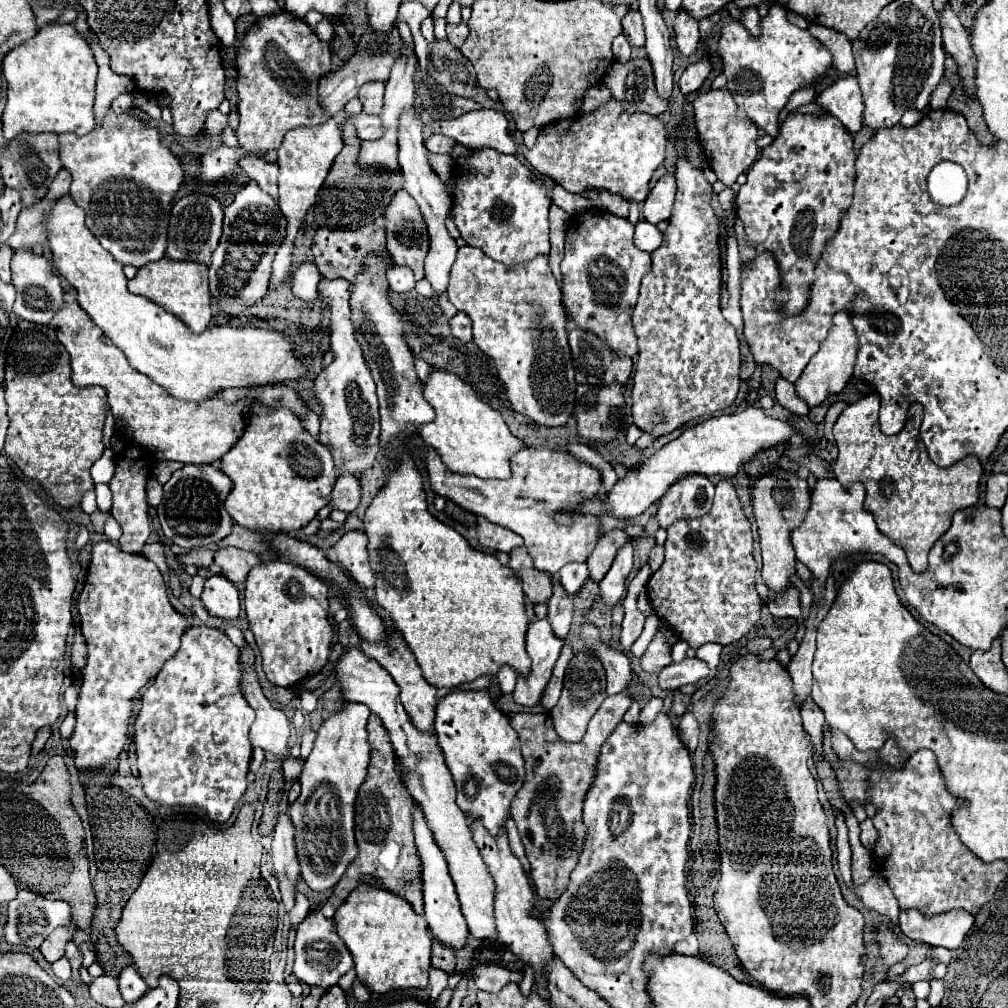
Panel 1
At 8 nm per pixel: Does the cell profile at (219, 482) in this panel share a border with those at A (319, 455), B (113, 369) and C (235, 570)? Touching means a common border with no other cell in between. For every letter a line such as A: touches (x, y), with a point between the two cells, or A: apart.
A: touches (227, 494)
B: touches (197, 464)
C: touches (197, 548)

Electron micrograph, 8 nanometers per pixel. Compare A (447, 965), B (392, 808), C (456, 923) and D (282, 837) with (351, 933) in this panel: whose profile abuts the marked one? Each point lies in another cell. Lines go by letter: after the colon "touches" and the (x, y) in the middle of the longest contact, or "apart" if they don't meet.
A: touches (431, 952)
B: touches (401, 897)
C: touches (427, 925)
D: apart

